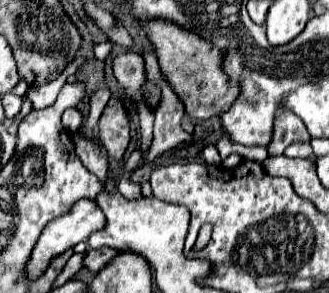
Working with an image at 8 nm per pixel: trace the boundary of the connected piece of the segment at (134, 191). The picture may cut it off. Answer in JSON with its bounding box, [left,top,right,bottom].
[118,172,142,200]

